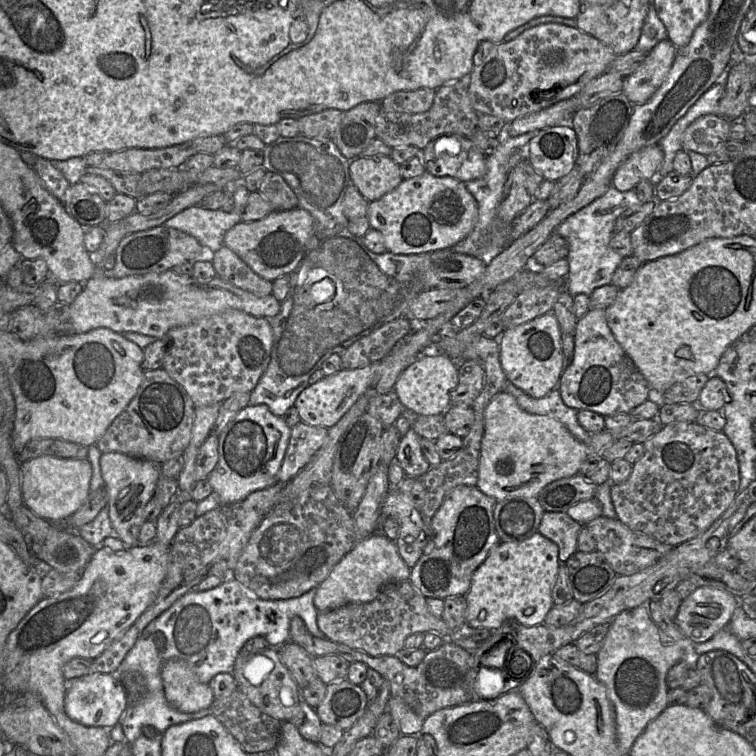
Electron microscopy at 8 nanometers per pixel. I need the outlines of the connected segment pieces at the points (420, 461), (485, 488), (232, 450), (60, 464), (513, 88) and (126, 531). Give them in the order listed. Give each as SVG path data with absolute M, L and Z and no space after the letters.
M410 428L401 438L395 457L406 476L411 478L421 478L431 468L431 465L421 451L420 438L421 437Z
M507 392L496 394L484 412L477 487L497 502L513 498L537 498L548 484L579 474L581 464L590 456L587 445L578 441L556 419L523 411Z
M265 404L248 405L226 425L219 435L218 462L207 478L213 491L219 494L222 505L239 502L252 492L270 487L278 482L278 473L290 436L291 428L282 417L275 416Z
M44 455L20 464L24 504L37 516L48 521L67 521L85 502L90 493L92 465L86 459Z
M558 23L533 26L509 42L481 42L473 55L473 68L467 77L469 97L479 115L492 115L506 123L541 111L576 95L587 83L609 69L616 54L595 37Z
M120 452L102 453L100 457L101 474L107 493L107 506L114 534L126 547L137 545L141 526L146 521L144 509L154 496L156 484L161 476L161 463L135 458Z

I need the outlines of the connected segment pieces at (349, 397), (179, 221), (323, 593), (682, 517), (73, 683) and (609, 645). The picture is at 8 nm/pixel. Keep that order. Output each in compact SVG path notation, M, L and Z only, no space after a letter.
M376 363L358 369L341 369L306 387L297 397L294 407L301 421L312 426L333 427L365 393L376 371Z
M240 184L233 192L235 207L232 212L209 210L196 205L176 214L164 226L195 237L207 253L214 254L224 245L225 233L241 221L242 206L249 194L250 191Z
M374 533L357 542L333 567L326 579L317 586L313 603L318 612L329 611L347 603L373 601L389 583L409 580L411 570L400 557L394 541Z
M695 422L670 424L661 427L656 434L643 443L643 447L644 454L632 465L629 478L622 484L612 485L610 490L618 520L631 530L642 532L672 547L678 546L706 531L730 507L739 493L740 474L736 450L723 431L715 431Z
M88 674L67 682L65 712L83 725L111 728L119 722L127 706L127 693L117 674Z
M647 606L624 610L611 622L604 644L597 653L597 669L594 677L607 689L608 698L615 711L617 744L623 753L629 754L633 743L647 725L669 706L666 674L689 653L693 644L695 643L688 638L672 644L663 643L660 631L651 619Z

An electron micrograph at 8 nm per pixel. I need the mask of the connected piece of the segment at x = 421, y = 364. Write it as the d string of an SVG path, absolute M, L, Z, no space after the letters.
M427 351L405 369L394 386L401 404L418 415L444 414L451 405L451 394L458 384L458 365L444 354Z

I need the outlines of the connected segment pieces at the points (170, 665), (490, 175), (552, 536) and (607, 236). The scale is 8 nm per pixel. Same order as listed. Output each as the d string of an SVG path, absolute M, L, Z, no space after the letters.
M180 659L167 660L161 669L165 697L169 705L183 713L196 713L210 708L213 691L201 683L191 666Z
M504 127L501 130L500 135L496 136L499 139L500 144L497 150L493 154L486 157L486 171L484 175L478 179L471 180L468 182L463 182L465 183L467 190L473 195L473 197L475 198L478 204L478 217L477 217L476 223L472 231L464 239L456 243L450 249L445 249L445 250L450 250L455 253L469 255L475 258L482 259L484 262L488 262L491 256L496 256L509 244L510 227L504 226L498 218L498 208L502 201L504 185L508 178L508 174L509 174L508 161L509 161L509 157L511 156L511 154L515 152L516 150L526 149L527 144L535 135L537 135L537 133L528 132L528 133L515 136L515 137L506 136L505 127Z
M545 512L538 532L558 546L560 563L565 563L577 550L578 535L582 525L566 512Z
M611 185L605 194L568 216L556 227L554 232L562 236L569 245L566 257L569 272L565 278L564 290L571 296L590 296L595 289L611 283L613 273L623 259L609 246L615 221L625 210L641 203L635 189L619 191Z

